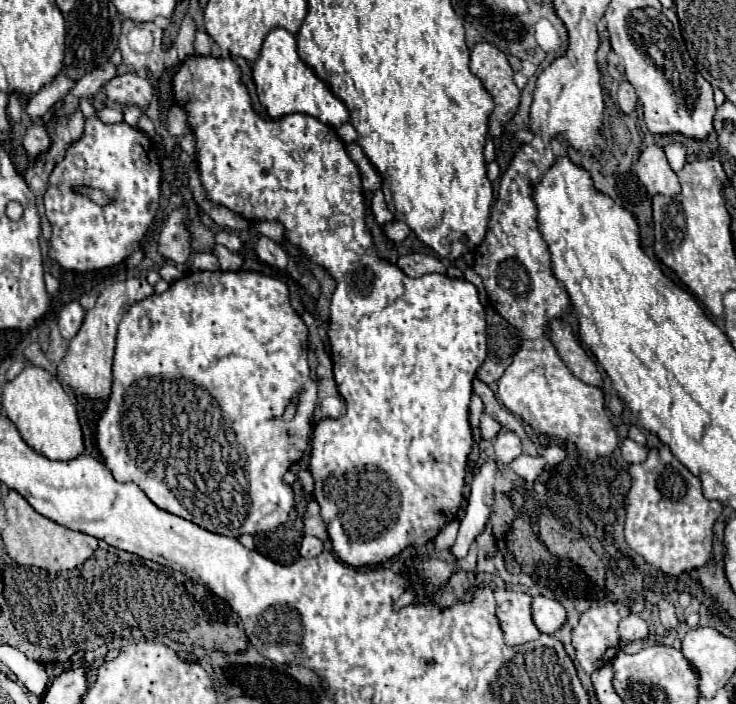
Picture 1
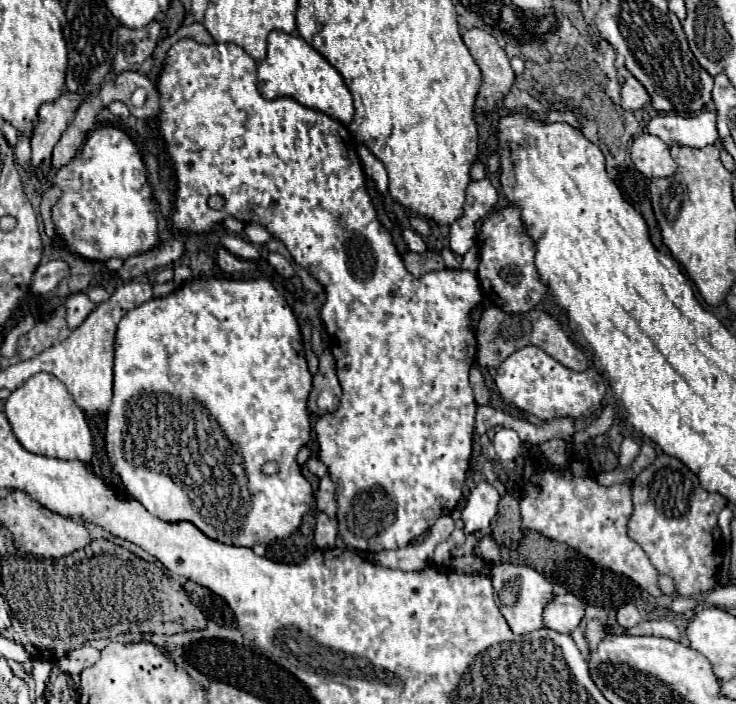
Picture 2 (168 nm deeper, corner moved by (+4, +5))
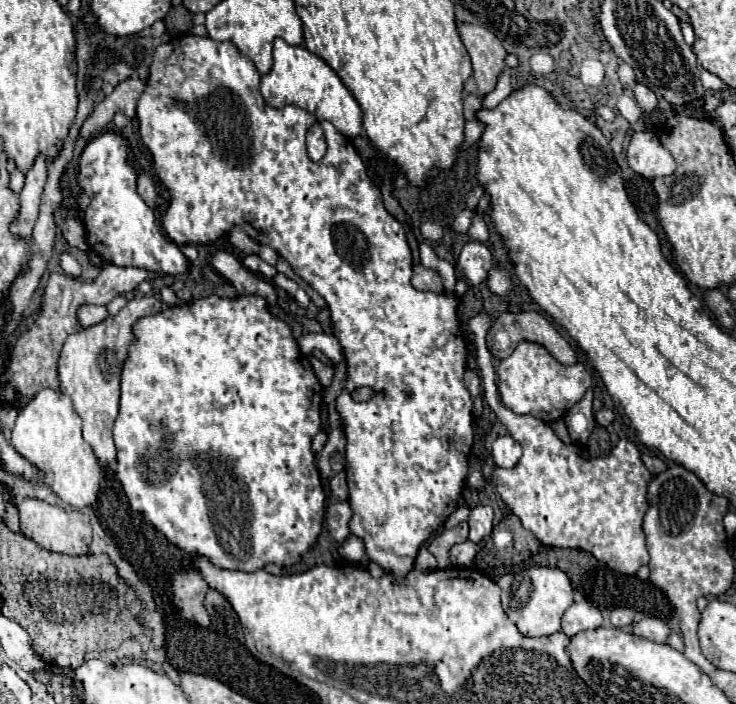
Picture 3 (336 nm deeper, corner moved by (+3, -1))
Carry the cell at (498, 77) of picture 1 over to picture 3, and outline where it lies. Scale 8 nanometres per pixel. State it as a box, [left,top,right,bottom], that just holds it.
[457,24,507,96]

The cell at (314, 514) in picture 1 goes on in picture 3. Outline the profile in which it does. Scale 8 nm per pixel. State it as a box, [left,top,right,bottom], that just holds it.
[329,470,349,500]

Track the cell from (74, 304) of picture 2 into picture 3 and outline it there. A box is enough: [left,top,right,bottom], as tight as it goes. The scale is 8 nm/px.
[77,304,109,328]

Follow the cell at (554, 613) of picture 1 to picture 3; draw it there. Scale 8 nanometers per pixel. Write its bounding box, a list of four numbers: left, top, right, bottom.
[563,602,603,636]

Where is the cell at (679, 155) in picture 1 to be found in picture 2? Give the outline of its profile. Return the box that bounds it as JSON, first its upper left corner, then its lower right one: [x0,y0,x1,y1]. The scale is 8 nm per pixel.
[648,110,718,148]

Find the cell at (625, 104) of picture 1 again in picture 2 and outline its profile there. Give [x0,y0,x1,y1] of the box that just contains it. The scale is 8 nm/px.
[620,76,648,112]

